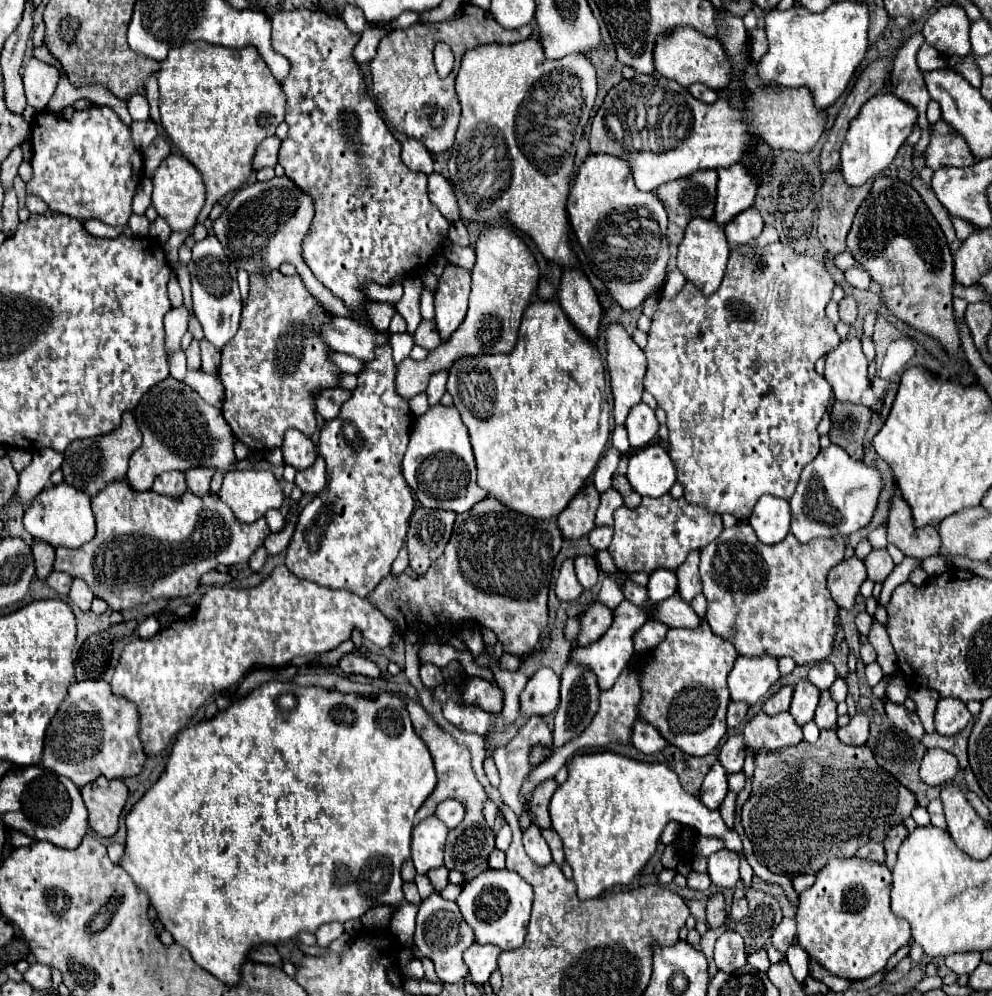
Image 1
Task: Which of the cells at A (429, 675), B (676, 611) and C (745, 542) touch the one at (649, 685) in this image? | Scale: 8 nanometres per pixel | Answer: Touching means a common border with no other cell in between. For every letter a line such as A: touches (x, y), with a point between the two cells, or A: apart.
A: apart
B: touches (687, 627)
C: touches (721, 635)

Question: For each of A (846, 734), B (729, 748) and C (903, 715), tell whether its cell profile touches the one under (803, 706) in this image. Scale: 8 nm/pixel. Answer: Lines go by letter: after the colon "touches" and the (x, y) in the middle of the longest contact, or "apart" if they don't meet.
A: apart
B: apart
C: apart

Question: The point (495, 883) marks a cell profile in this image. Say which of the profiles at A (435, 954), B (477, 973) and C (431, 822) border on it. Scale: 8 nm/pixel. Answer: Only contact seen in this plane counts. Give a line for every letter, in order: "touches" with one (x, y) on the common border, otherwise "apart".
A: touches (465, 920)
B: touches (488, 943)
C: apart

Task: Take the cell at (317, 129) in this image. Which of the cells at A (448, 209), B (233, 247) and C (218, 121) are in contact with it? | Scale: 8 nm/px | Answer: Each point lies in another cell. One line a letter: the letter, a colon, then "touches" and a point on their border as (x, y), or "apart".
A: touches (444, 215)
B: touches (311, 220)
C: touches (286, 100)

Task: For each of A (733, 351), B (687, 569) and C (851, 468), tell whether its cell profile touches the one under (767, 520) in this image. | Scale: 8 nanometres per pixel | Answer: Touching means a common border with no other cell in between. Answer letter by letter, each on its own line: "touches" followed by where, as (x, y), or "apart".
A: touches (763, 496)
B: apart
C: touches (790, 515)

